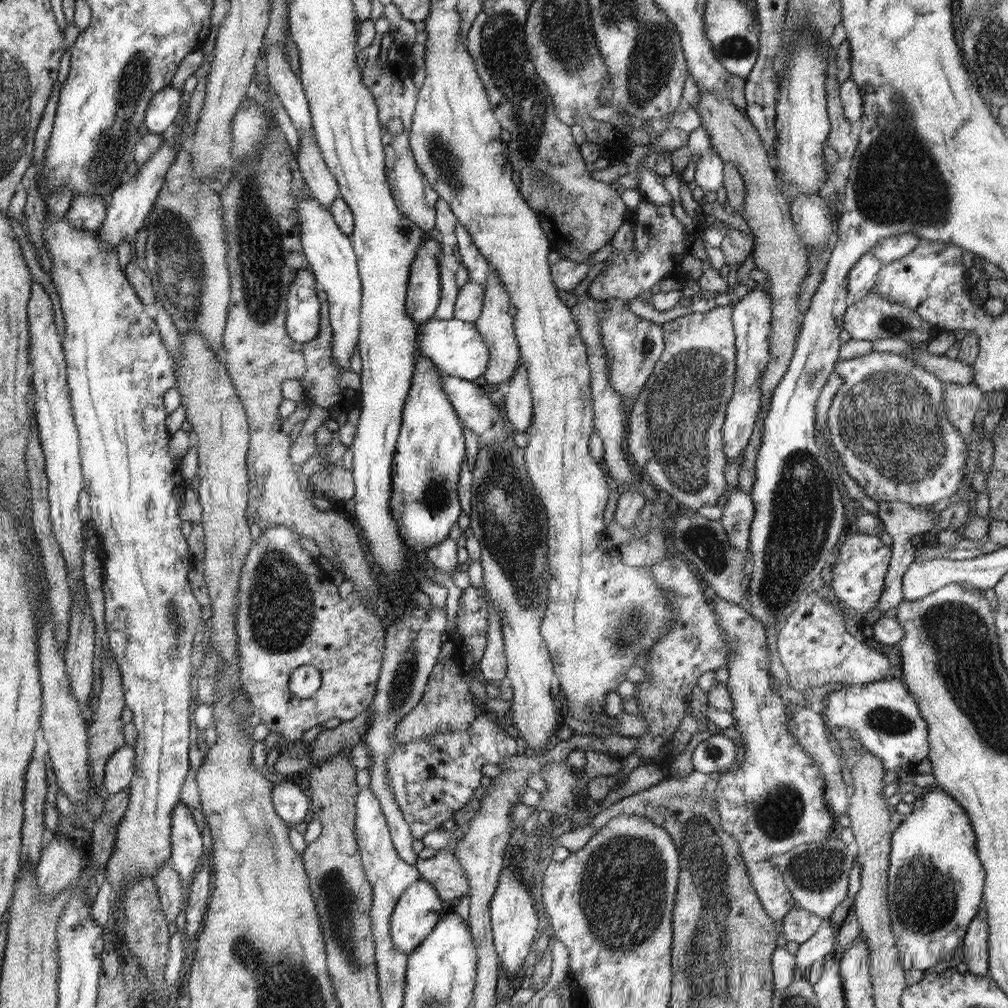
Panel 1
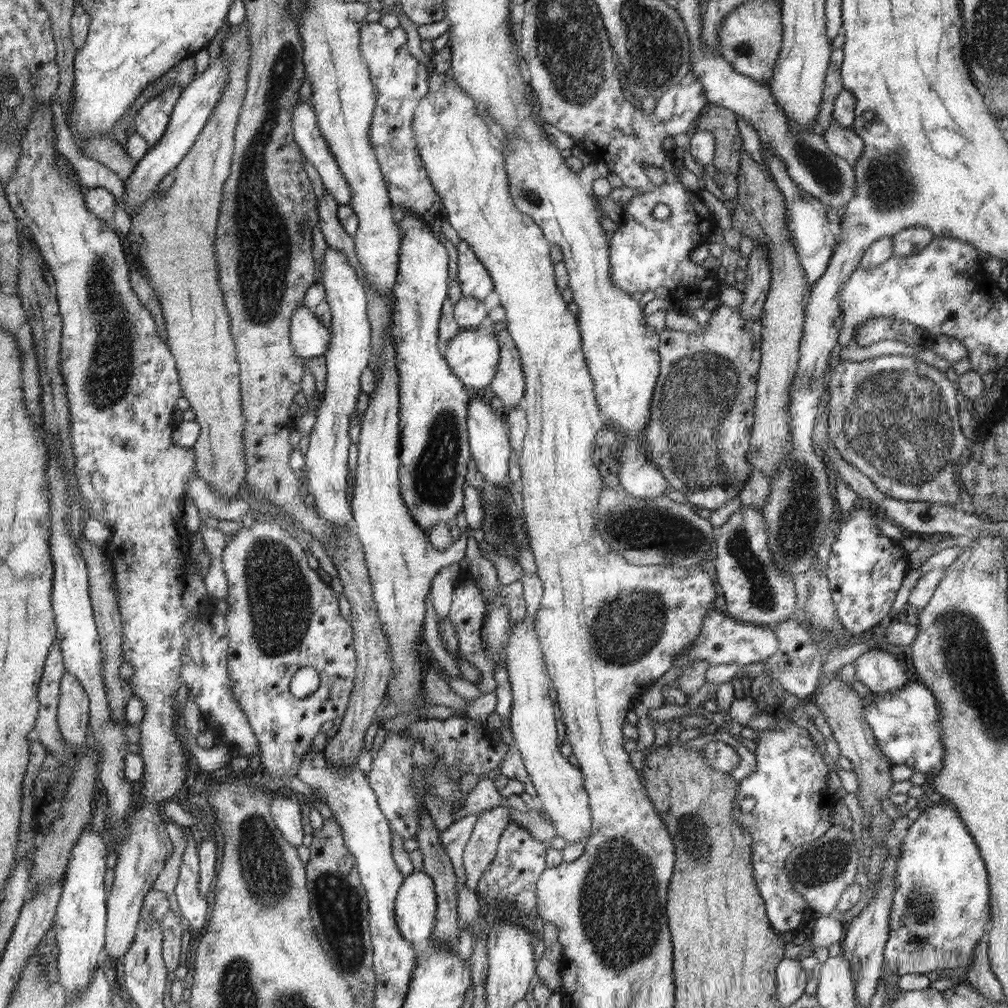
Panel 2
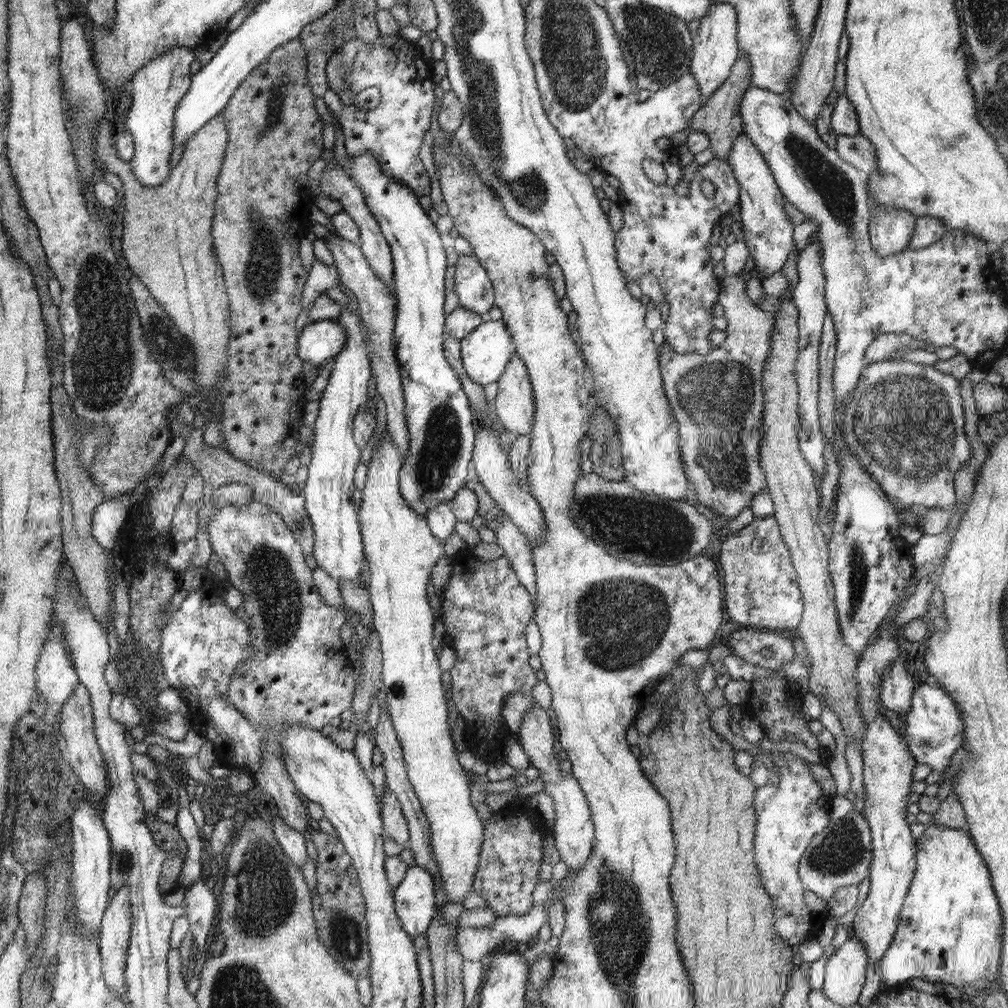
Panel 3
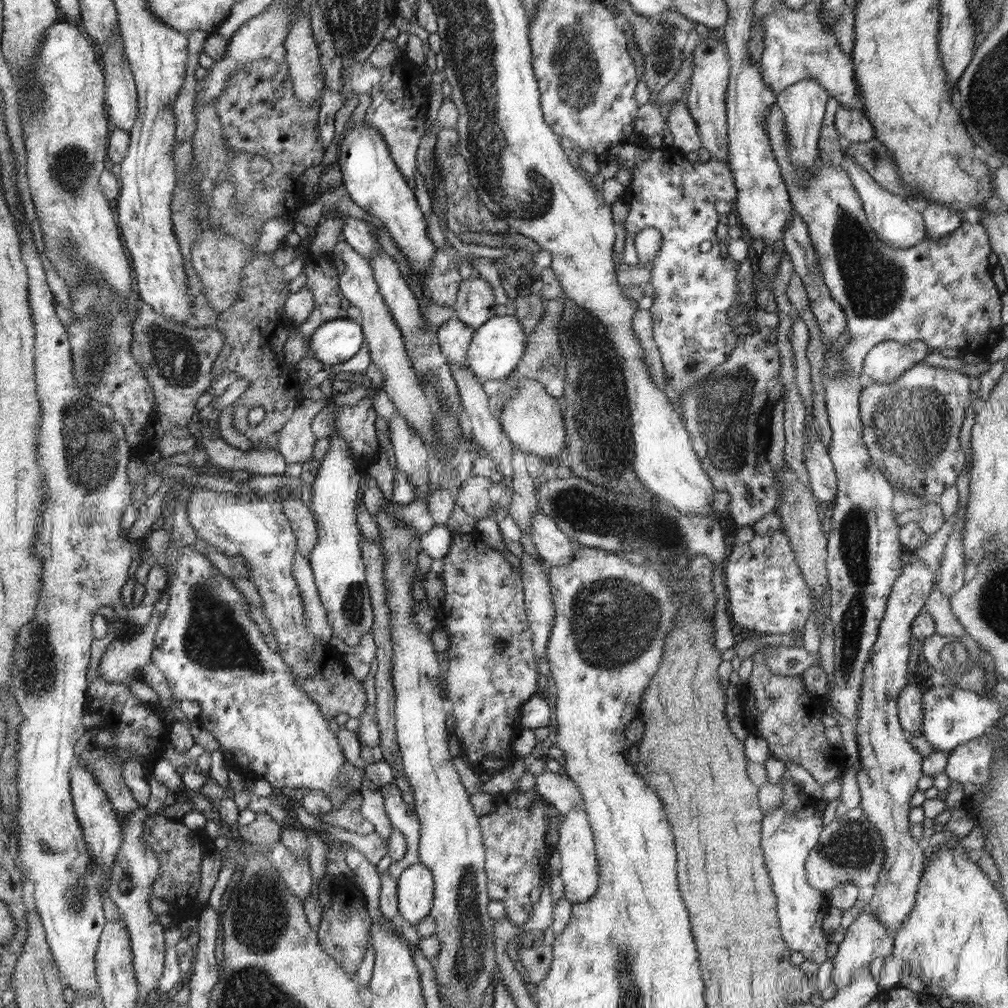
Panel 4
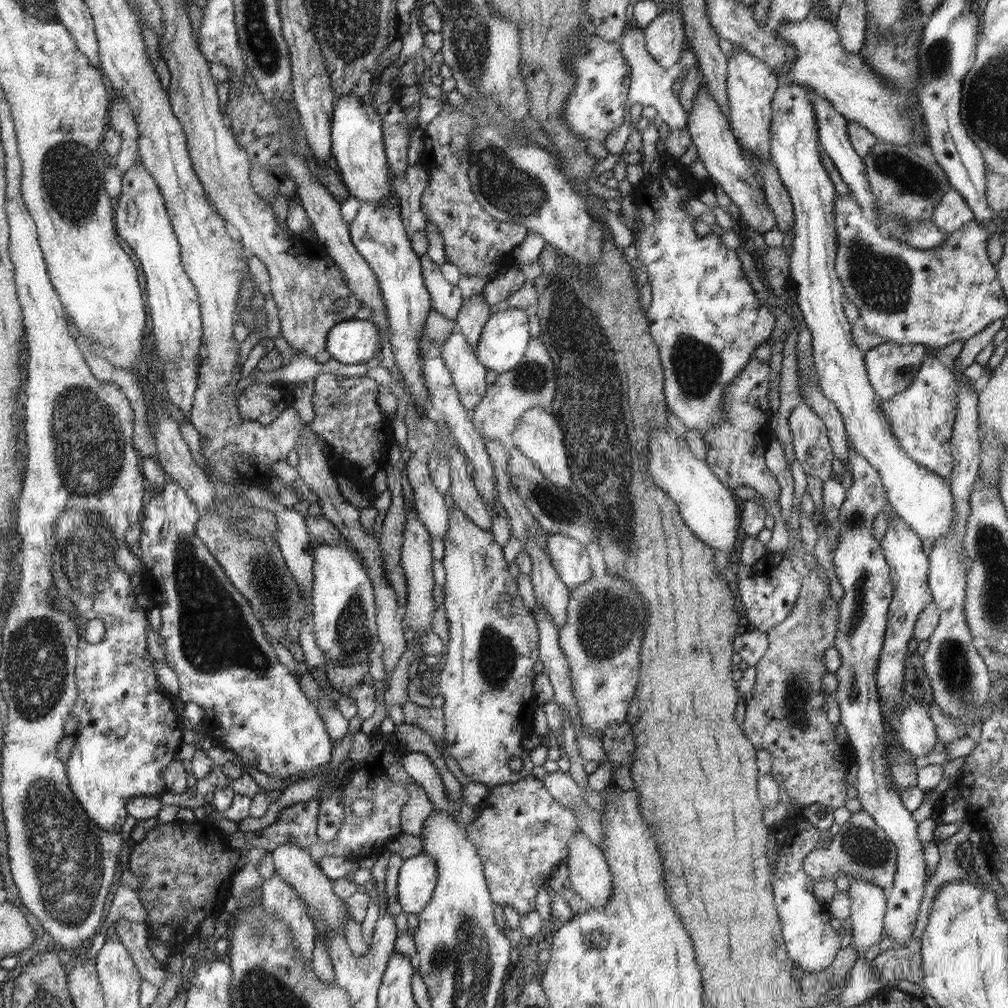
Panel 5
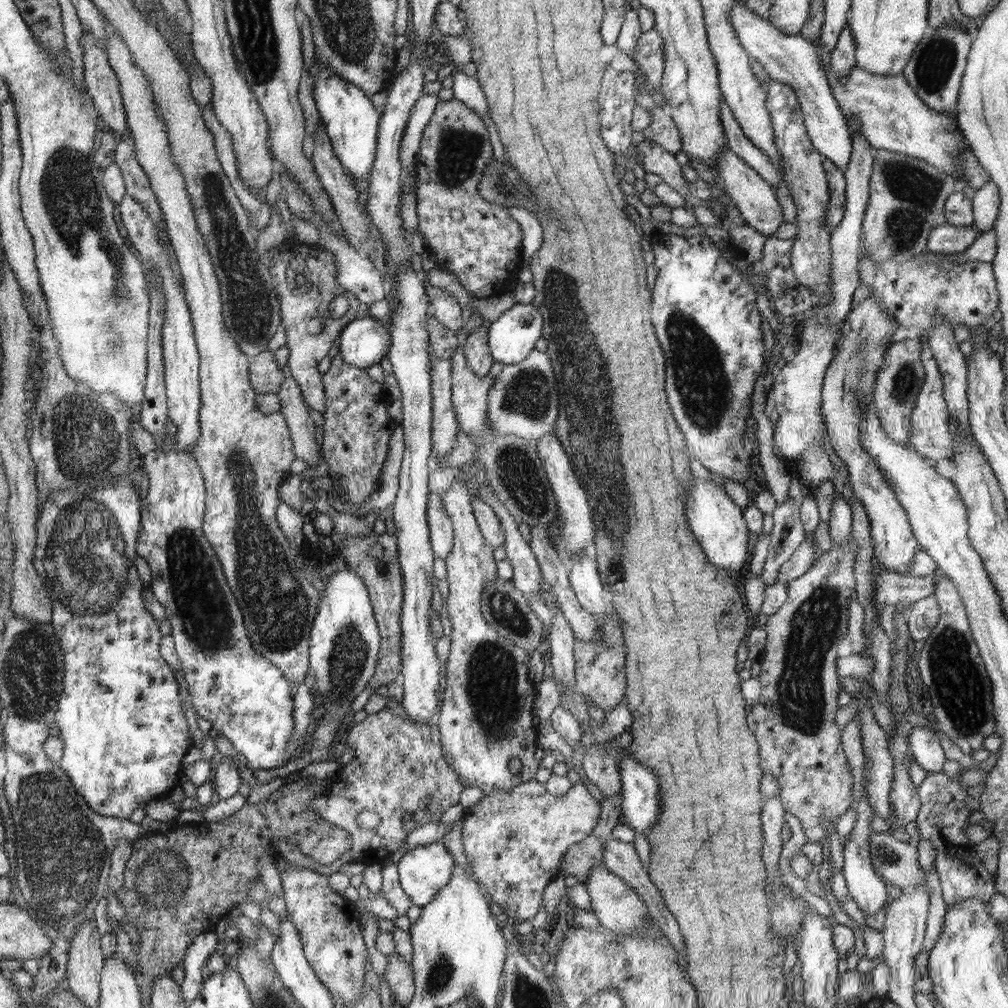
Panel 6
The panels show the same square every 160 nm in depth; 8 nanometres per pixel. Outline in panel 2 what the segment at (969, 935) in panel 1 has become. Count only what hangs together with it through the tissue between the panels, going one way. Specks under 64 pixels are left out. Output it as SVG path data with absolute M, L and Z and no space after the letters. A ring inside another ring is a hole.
M986 938L980 939L974 951L973 963L967 968L967 982L991 1001L1004 1001L1003 989L992 972L988 951Z

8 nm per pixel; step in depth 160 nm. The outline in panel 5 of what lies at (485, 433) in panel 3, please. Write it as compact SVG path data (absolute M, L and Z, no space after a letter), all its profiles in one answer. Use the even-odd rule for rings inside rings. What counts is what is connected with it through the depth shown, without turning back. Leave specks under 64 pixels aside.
M548 533L545 553L569 589L584 584L593 575L586 545L573 538Z

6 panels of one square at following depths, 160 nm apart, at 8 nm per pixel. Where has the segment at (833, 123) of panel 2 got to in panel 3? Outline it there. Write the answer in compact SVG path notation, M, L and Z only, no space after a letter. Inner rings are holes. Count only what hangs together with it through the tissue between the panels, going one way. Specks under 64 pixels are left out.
M860 133L854 136L839 134L836 137L836 152L852 166L867 176L877 169L874 145Z

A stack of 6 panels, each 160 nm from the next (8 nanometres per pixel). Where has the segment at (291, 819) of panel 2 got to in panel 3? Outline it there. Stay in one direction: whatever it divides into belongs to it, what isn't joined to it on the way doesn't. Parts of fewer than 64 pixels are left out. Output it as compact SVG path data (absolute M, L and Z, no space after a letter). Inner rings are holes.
M279 815L275 816L274 832L278 844L281 844L282 852L298 867L304 866L308 852L306 848L306 841L303 833L291 829L287 822Z

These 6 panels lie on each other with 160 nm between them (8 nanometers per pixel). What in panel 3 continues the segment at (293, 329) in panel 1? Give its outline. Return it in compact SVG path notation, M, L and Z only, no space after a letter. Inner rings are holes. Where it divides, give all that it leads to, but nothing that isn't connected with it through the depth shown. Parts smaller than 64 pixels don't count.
M309 322L298 335L298 356L311 368L321 368L337 359L345 342L345 328L339 322Z

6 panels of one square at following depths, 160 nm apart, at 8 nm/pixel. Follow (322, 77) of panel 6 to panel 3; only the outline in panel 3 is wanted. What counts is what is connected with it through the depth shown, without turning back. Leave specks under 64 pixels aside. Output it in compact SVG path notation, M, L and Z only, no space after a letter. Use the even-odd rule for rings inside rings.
M365 152L360 156L349 158L347 162L349 174L355 178L360 190L365 194L366 204L378 222L380 230L391 249L394 264L394 293L396 293L396 321L393 328L395 340L395 356L401 371L401 387L405 402L404 414L409 432L409 449L404 465L400 469L400 494L406 505L417 514L425 517L432 509L450 503L457 492L465 486L464 478L468 474L468 464L472 458L474 444L474 419L470 410L469 396L463 388L458 373L444 358L442 348L444 336L444 272L446 272L446 252L442 248L440 233L434 222L426 216L426 208L420 206L416 193L406 185L394 182L381 171L378 159Z

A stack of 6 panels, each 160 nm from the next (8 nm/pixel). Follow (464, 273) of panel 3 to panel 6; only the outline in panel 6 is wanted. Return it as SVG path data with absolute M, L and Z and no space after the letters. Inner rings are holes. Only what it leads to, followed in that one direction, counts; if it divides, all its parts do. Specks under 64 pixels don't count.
M486 325L474 327L463 344L464 356L468 362L470 370L478 376L485 377L490 374L490 369L494 363L494 358L489 351L488 329Z

